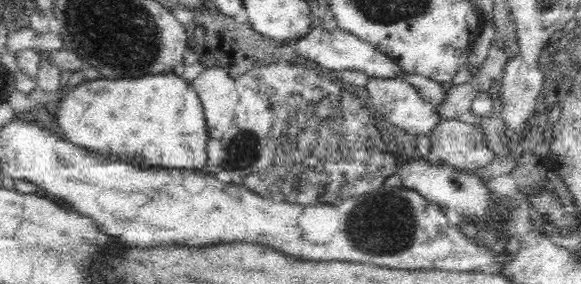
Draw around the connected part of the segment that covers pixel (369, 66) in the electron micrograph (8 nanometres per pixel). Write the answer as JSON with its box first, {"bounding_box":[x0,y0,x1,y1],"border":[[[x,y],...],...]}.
{"bounding_box":[286,27,405,79],"border":[[[323,27],[312,28],[312,33],[298,42],[294,42],[286,52],[295,52],[307,60],[313,61],[321,66],[324,72],[336,74],[341,70],[354,69],[365,72],[374,78],[404,79],[405,70],[400,64],[394,62],[387,54],[376,49],[368,41],[363,41],[360,37],[340,28],[326,30]]]}

